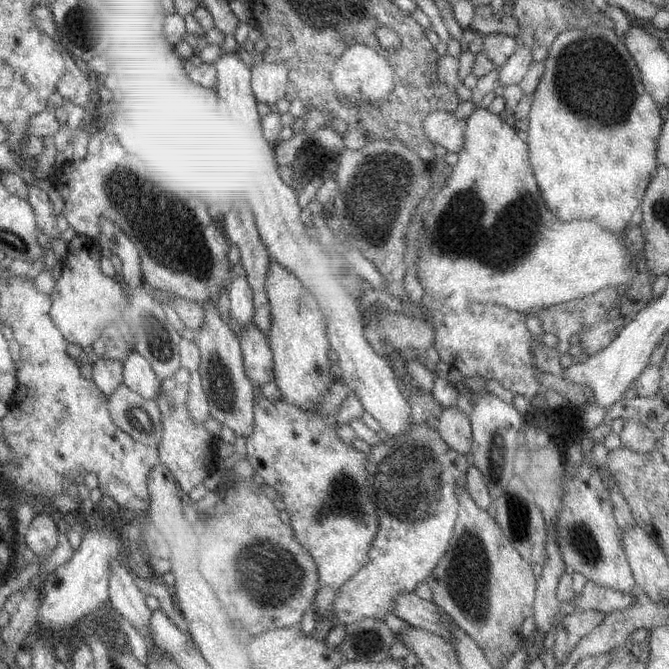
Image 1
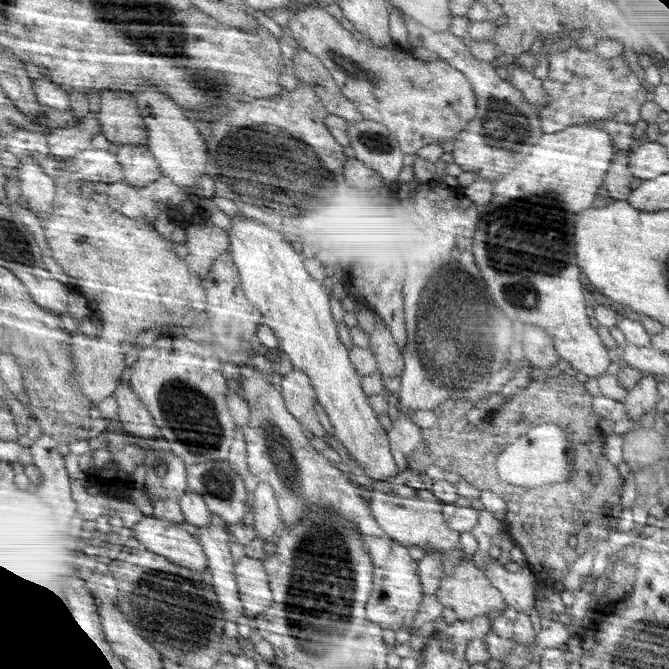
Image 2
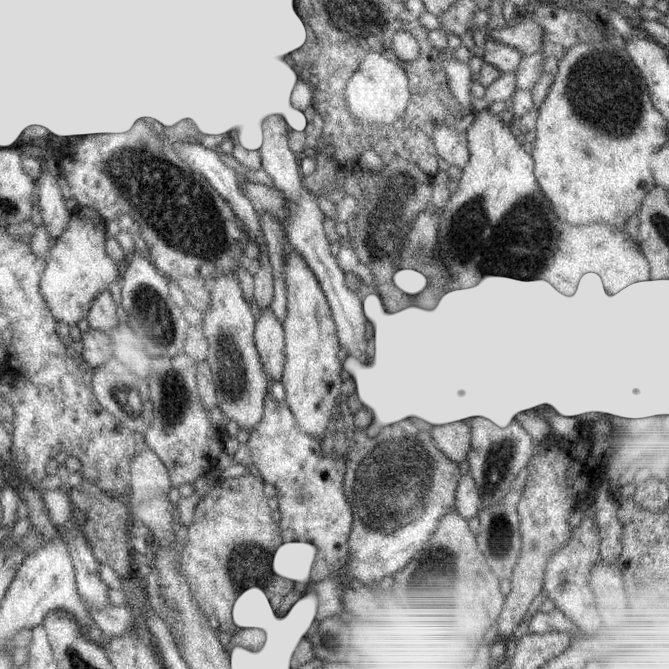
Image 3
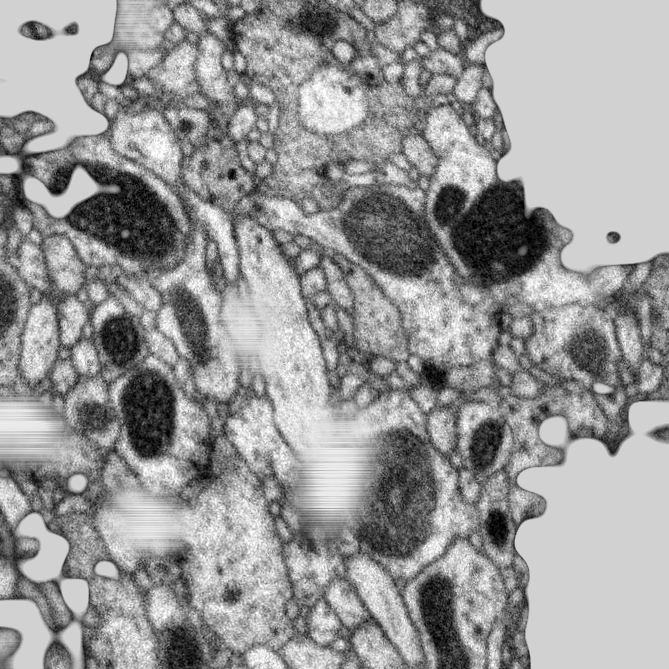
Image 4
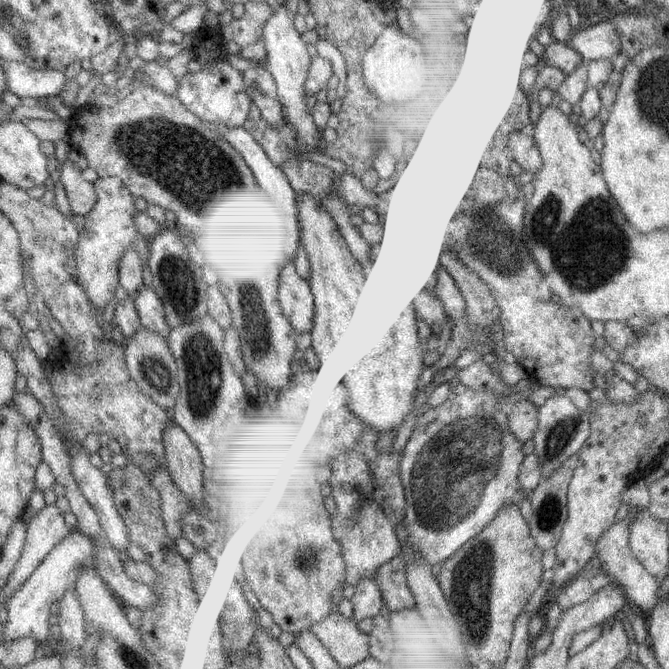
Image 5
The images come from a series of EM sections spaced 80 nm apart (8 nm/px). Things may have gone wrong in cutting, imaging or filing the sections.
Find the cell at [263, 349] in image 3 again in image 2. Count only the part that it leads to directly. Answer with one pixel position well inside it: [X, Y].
[301, 398]

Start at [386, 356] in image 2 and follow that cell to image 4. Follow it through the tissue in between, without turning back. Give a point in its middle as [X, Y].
[338, 285]

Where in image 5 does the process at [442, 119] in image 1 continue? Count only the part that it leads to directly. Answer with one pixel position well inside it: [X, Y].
[523, 151]

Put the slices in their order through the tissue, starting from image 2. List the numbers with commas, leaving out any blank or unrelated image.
2, 4, 5, 3, 1

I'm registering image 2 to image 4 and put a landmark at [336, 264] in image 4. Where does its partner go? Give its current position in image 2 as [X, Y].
[396, 353]

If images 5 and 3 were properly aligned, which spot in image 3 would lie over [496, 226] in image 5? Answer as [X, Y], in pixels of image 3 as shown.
[418, 225]

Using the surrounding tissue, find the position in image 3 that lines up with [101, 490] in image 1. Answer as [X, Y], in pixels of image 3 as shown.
[78, 475]

